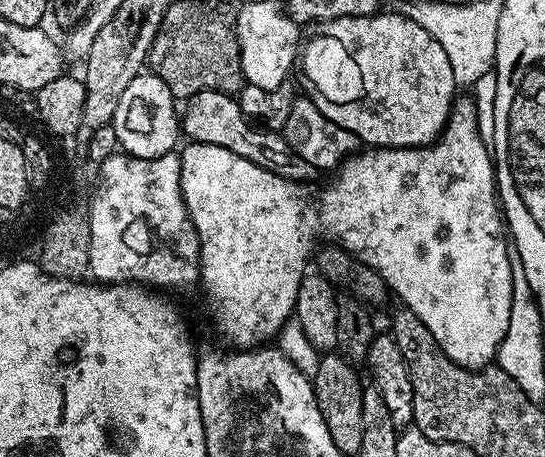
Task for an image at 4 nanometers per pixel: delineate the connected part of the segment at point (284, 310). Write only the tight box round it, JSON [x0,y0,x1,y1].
[178,96,513,371]

